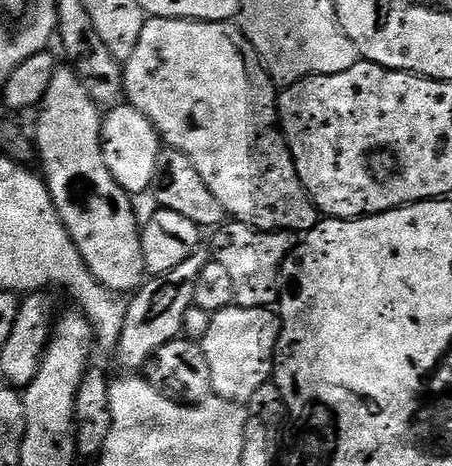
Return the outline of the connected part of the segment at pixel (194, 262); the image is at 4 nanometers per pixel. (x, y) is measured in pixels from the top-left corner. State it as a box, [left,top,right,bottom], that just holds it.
[115,249,210,372]

